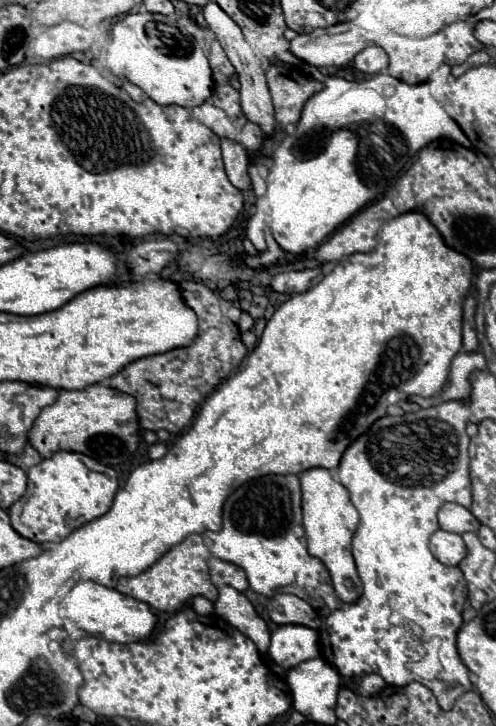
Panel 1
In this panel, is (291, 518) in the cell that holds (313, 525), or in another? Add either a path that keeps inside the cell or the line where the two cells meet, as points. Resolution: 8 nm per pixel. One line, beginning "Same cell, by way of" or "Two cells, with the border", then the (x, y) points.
Two cells, with the border (298, 476), (301, 485), (302, 523), (307, 539), (308, 553), (317, 557), (326, 565), (330, 572), (335, 592), (342, 600)

